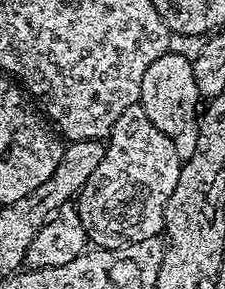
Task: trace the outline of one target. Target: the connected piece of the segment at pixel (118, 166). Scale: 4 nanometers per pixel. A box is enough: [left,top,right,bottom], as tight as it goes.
[77,104,181,249]

